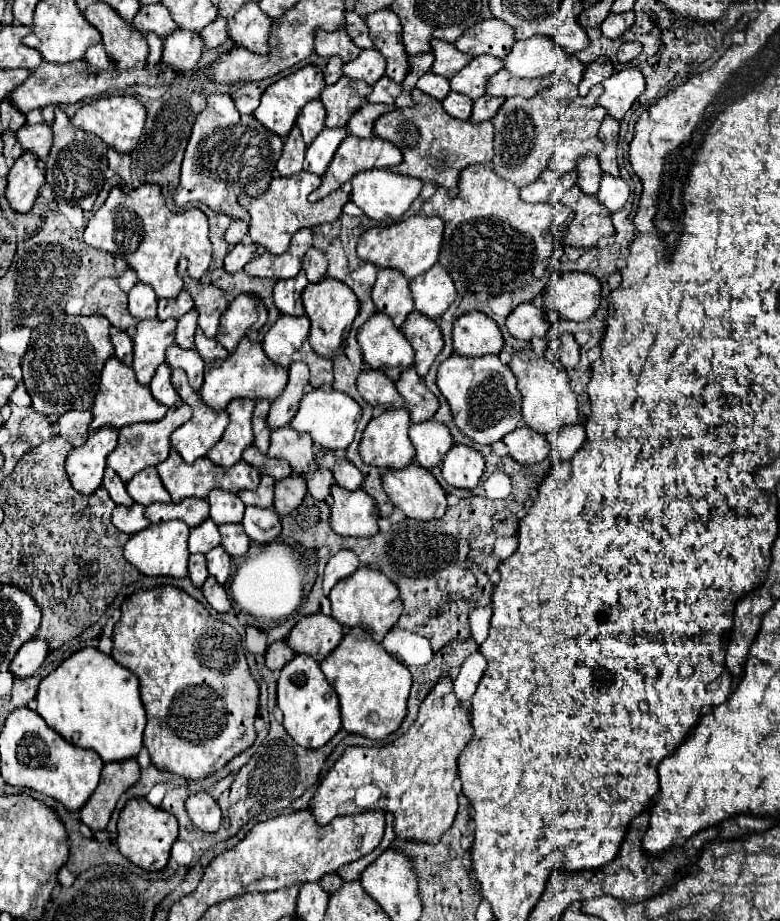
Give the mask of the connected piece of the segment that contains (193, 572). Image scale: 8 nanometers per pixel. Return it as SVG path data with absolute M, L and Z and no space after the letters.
M195 553L189 557L189 579L195 587L201 587L205 583L205 579L209 577L207 565L205 565L205 555L203 553Z

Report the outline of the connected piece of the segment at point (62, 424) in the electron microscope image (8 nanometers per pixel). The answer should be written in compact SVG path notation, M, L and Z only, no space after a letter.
M67 411L59 417L59 435L67 439L73 447L85 443L89 433L89 423L93 421L91 411Z

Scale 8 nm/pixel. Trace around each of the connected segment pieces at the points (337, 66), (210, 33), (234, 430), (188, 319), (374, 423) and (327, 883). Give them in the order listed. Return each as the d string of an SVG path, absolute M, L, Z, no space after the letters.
M333 55L333 57L329 59L327 67L325 67L325 83L327 83L327 85L339 81L339 77L343 75L341 67L343 67L343 61L339 59L339 55Z
M219 15L219 19L215 19L215 21L209 23L207 27L203 27L201 37L203 37L205 45L211 47L211 49L223 45L223 41L227 39L227 21L223 21L221 15Z
M235 399L227 405L229 413L229 425L219 439L207 453L207 457L221 467L231 467L241 459L241 453L245 447L253 443L253 431L251 431L251 415L253 415L255 401L253 399Z
M191 309L189 313L185 313L177 321L177 337L175 337L175 343L179 347L185 347L185 349L193 349L195 347L193 335L195 335L195 329L197 329L197 317L199 317L199 313L195 313Z
M405 407L389 409L373 417L363 431L359 445L361 459L383 469L403 469L413 463L415 449L407 435L409 425L411 419Z
M335 873L335 875L323 875L323 879L319 881L321 883L321 887L325 887L327 891L331 891L331 893L335 893L341 885L343 885L343 879Z

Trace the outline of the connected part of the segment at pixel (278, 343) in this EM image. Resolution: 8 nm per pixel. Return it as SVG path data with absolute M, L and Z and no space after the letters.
M281 315L263 337L263 349L271 361L287 367L291 363L291 355L301 347L307 335L309 335L307 315L301 317Z

